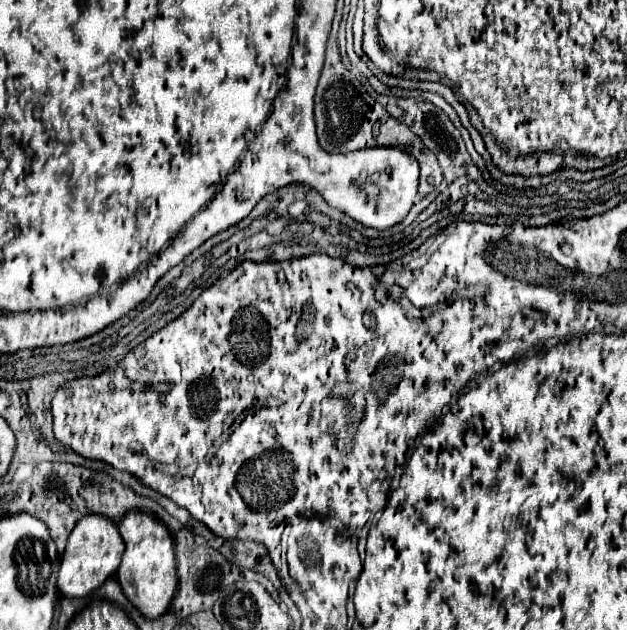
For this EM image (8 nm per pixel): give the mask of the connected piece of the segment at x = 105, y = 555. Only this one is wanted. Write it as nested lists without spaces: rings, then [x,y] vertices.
[[[83,515],[69,535],[67,549],[61,559],[61,573],[57,579],[57,587],[65,597],[89,595],[117,571],[123,551],[125,543],[111,519],[107,519],[105,515]]]

